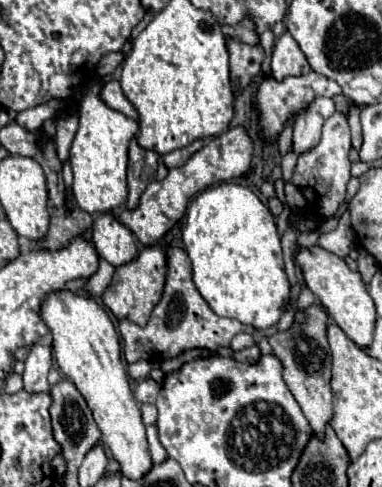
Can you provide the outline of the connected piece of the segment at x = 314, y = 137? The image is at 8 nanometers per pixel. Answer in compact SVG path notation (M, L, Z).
M317 98L309 110L299 114L293 126L293 152L297 156L317 146L321 138L321 126L333 112L335 104L331 98Z

